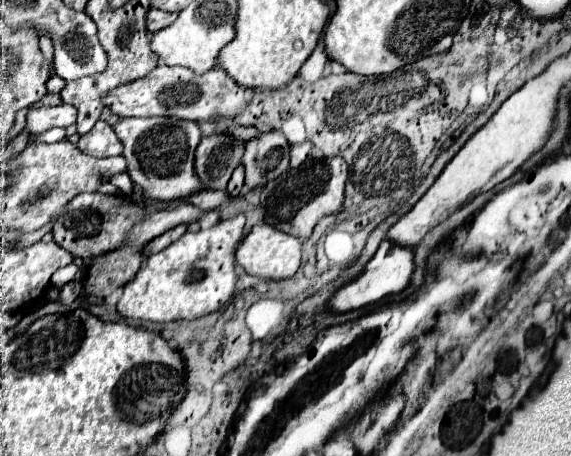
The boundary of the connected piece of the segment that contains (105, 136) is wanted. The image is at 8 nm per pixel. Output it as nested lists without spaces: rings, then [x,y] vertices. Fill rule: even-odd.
[[[99,121],[87,135],[83,135],[79,139],[79,147],[87,155],[95,157],[111,157],[123,153],[123,143],[115,135],[115,129],[105,121]]]

